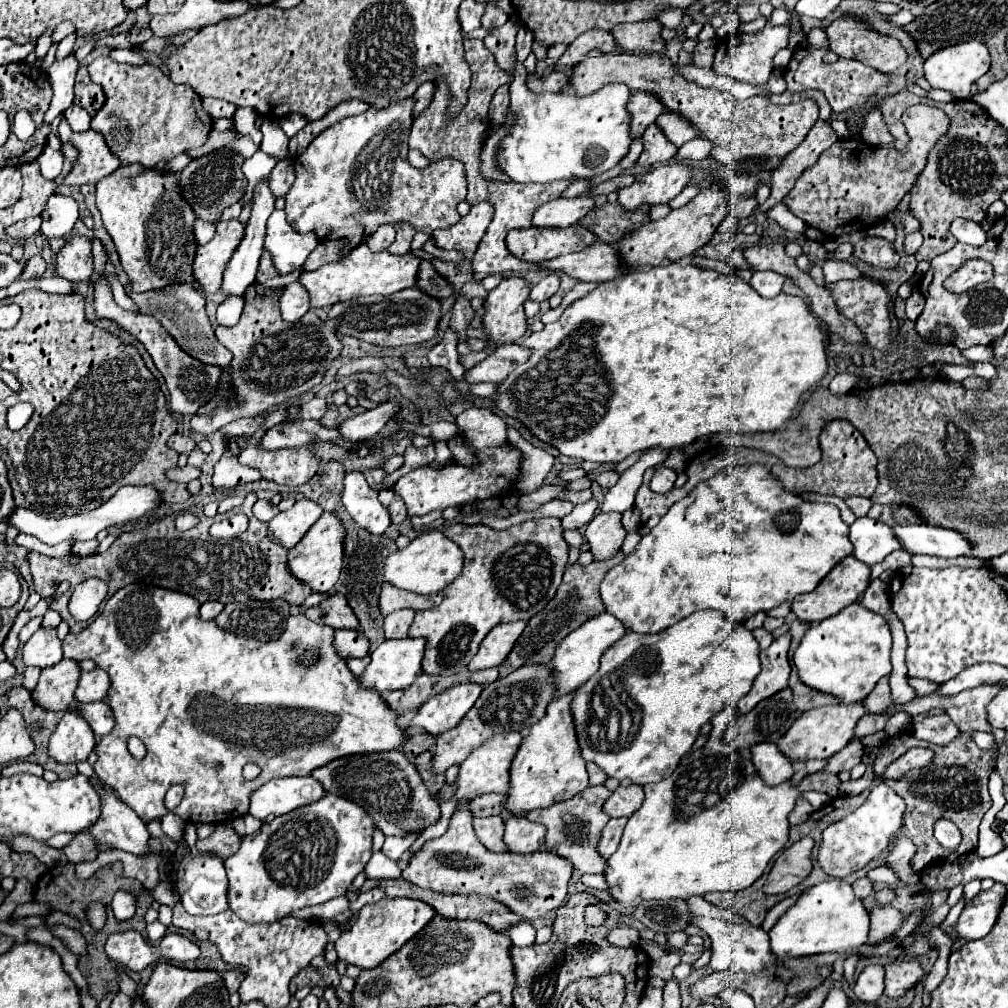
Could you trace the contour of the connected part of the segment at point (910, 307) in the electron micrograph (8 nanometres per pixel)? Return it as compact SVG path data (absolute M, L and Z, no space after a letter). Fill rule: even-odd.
M913 289L911 297L909 297L907 303L905 303L905 313L907 313L907 319L909 319L909 321L915 321L915 319L921 315L923 303L925 303L925 299L923 299L923 295L919 293L919 289Z

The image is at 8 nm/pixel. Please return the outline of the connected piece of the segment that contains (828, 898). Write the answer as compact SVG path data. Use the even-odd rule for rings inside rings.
M831 879L807 889L769 931L771 951L777 957L807 957L829 951L857 951L867 943L869 911L853 895L849 883Z

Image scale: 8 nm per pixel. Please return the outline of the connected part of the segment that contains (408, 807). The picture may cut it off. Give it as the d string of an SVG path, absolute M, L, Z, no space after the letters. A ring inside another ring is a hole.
M401 751L341 757L315 769L311 775L325 787L325 791L361 805L373 817L375 825L383 831L385 837L421 833L441 817L439 803L429 795L427 787L421 781L421 775Z

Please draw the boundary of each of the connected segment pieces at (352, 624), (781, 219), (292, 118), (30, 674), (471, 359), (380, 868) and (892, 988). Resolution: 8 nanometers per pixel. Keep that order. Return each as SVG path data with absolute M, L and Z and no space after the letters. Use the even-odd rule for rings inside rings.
M333 593L317 607L305 609L305 617L333 629L359 629L359 621L347 603L347 597L341 593Z
M783 202L770 208L767 211L767 216L769 219L775 220L782 228L790 231L803 233L802 231L808 227L804 221L795 217L795 215L789 211Z
M289 113L289 115L285 115L285 117L281 119L281 129L285 131L285 135L287 135L289 139L295 137L305 125L307 125L307 119L301 117L301 115L297 115L297 113Z
M27 667L27 669L25 669L25 675L23 675L23 687L25 687L27 691L33 691L33 687L37 685L39 673L41 673L39 667Z
M471 351L471 353L467 353L467 355L463 355L463 357L459 357L459 363L465 367L465 369L471 369L471 367L475 367L477 363L481 363L485 357L489 355L489 351Z
M381 851L371 857L371 873L365 873L367 879L397 879L401 877L401 869L395 861L387 859Z
M897 959L885 967L885 995L891 999L903 997L923 979L923 969L917 959Z

